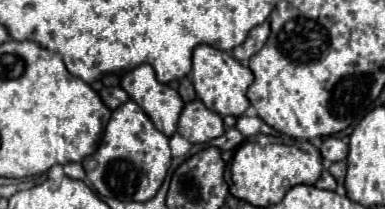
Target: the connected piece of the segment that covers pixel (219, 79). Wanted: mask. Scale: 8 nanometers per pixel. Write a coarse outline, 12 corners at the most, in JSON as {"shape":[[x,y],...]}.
{"shape":[[200,44],[192,52],[198,98],[220,116],[242,116],[254,82],[248,66]]}

